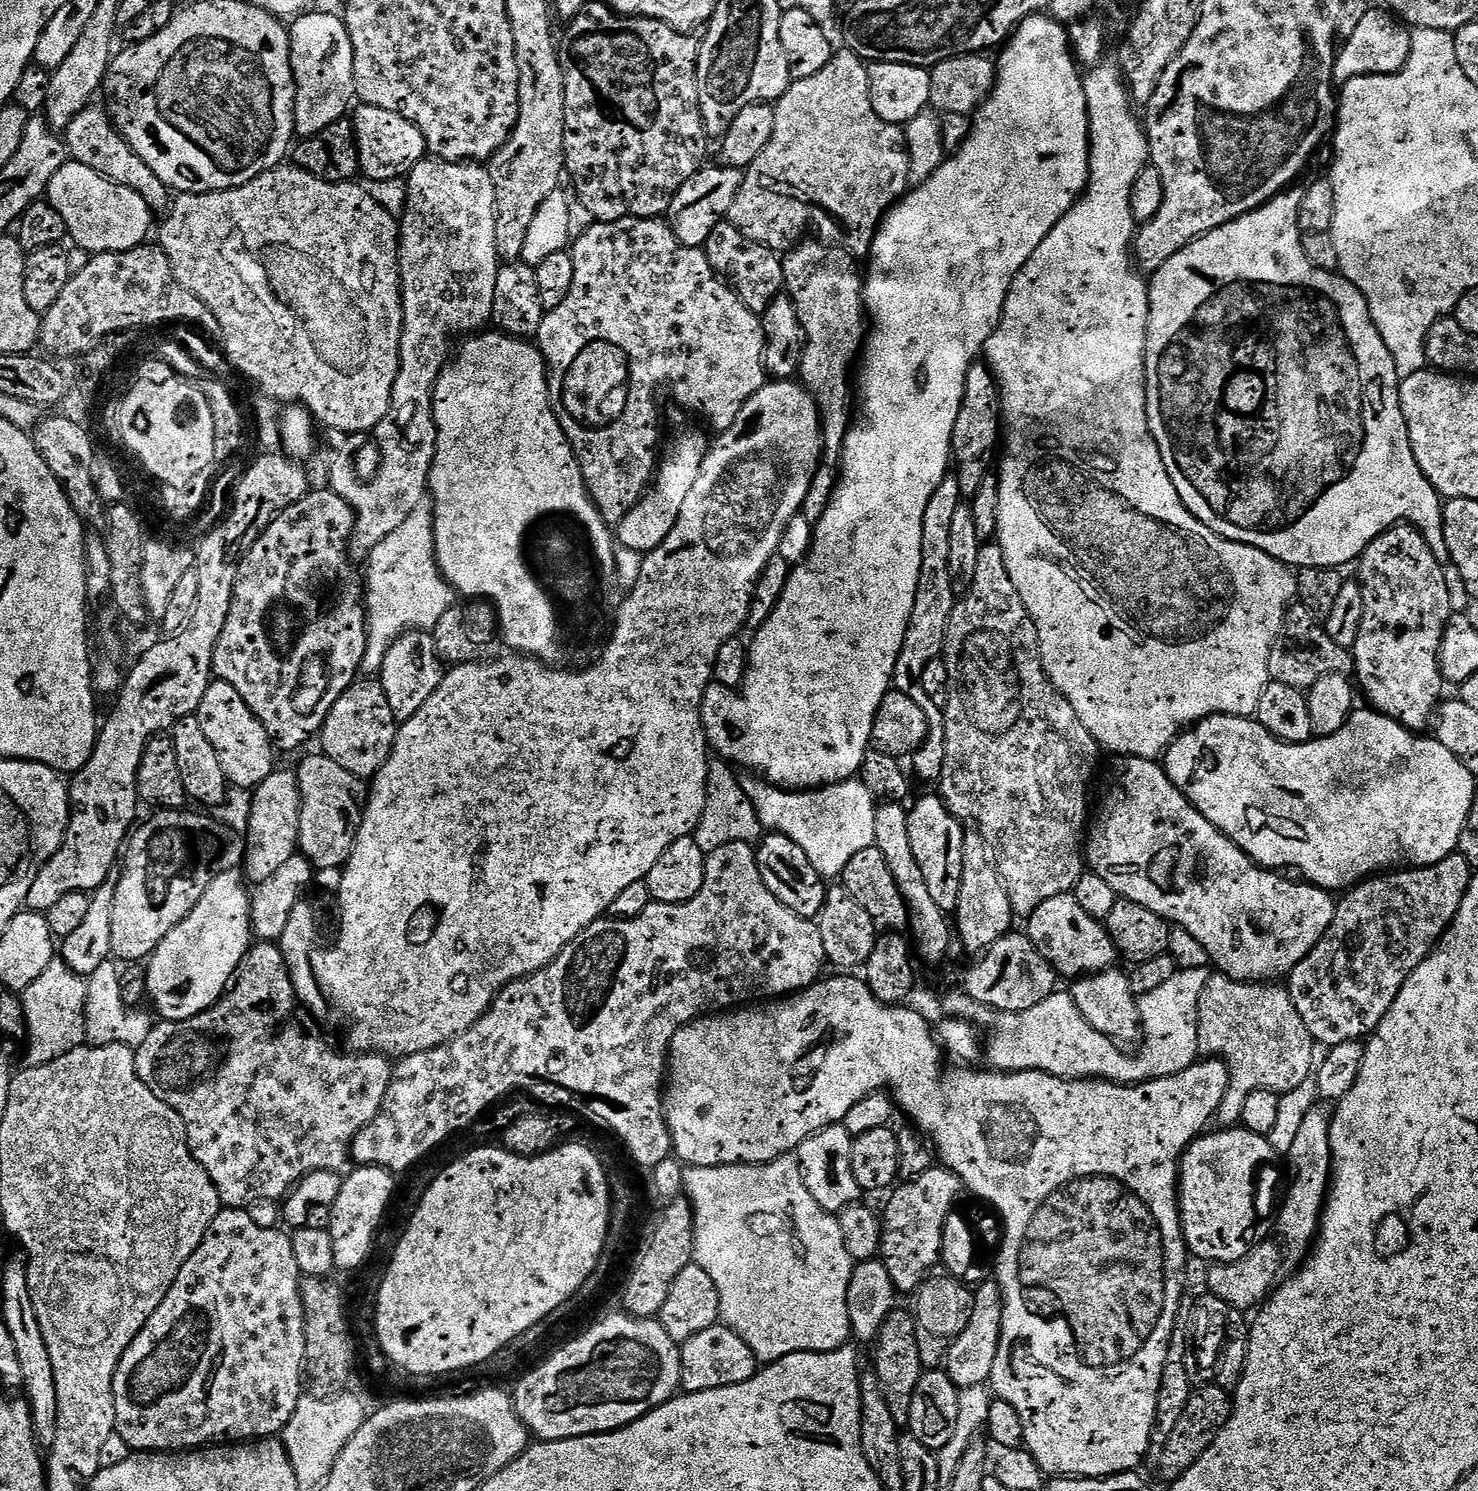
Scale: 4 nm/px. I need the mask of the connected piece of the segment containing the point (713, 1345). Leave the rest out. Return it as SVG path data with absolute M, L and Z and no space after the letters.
M717 1322L702 1334L694 1334L694 1338L683 1341L680 1350L680 1388L685 1393L718 1390L726 1386L738 1386L750 1378L758 1370L756 1355L746 1346L746 1342L733 1329L723 1322Z

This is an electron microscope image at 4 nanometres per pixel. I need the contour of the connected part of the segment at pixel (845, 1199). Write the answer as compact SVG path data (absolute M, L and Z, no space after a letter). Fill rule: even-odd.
M843 1123L832 1124L815 1132L813 1136L807 1136L794 1153L800 1162L800 1173L806 1182L806 1190L810 1190L814 1202L818 1202L823 1212L838 1214L861 1199L862 1193L854 1178L854 1166L850 1166L853 1139Z

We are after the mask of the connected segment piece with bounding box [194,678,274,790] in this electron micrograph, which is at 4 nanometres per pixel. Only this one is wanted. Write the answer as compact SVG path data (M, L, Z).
M219 678L213 679L206 694L202 694L202 702L194 714L202 731L206 733L206 738L210 738L210 746L214 746L218 762L222 762L222 774L233 789L253 790L274 771L274 741L265 730L264 723L250 710L250 706L246 706L242 694L238 694L234 686Z

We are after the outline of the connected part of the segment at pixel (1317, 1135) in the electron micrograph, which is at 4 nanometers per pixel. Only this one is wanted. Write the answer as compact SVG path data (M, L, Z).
M1318 1102L1313 1106L1298 1129L1294 1146L1290 1146L1286 1154L1286 1160L1292 1163L1292 1185L1288 1188L1288 1197L1280 1208L1276 1224L1280 1227L1279 1239L1286 1245L1287 1255L1289 1252L1292 1256L1300 1256L1299 1258L1307 1257L1310 1245L1320 1230L1320 1217L1324 1215L1324 1202L1328 1199L1332 1174L1330 1126L1333 1111L1333 1105L1328 1102Z

